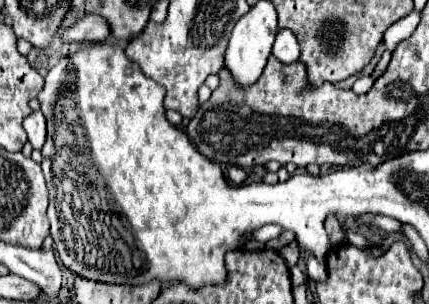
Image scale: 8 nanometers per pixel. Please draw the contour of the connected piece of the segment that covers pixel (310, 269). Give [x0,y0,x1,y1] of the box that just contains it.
[307,256,327,281]

